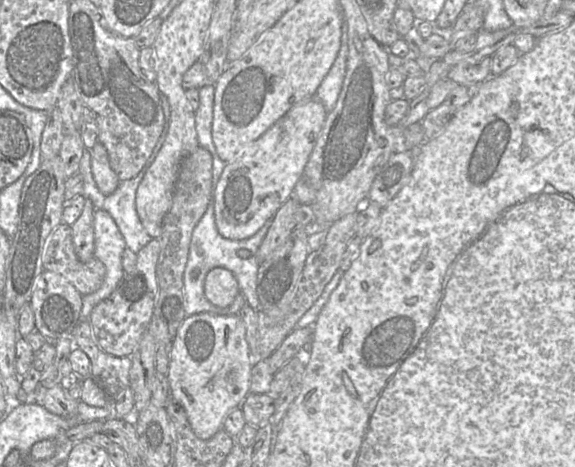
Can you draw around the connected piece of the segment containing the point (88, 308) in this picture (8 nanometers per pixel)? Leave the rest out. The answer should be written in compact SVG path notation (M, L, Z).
M100 209L93 214L94 257L105 266L105 278L101 287L94 293L82 296L80 320L89 319L93 308L108 298L124 276L122 255L126 243L111 215Z

